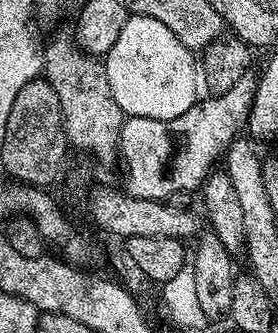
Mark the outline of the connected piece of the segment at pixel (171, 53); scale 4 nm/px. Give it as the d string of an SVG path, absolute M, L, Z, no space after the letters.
M127 16L116 43L104 54L112 99L126 117L169 123L196 104L191 50L164 23L147 17Z

